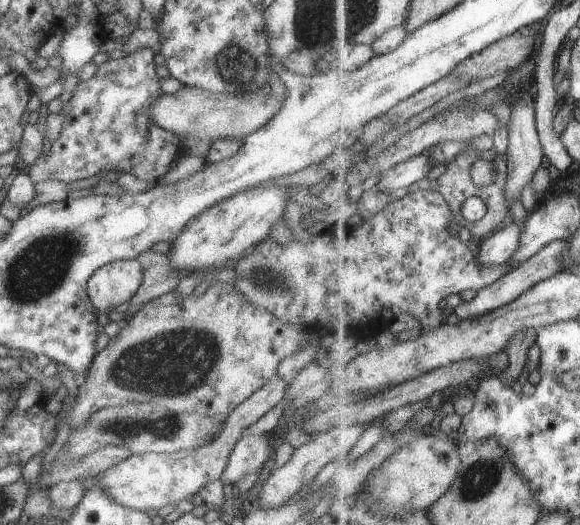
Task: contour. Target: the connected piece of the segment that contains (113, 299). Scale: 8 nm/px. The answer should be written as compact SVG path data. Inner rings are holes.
M136 258L101 265L86 281L86 295L98 313L128 301L142 283L142 268Z

